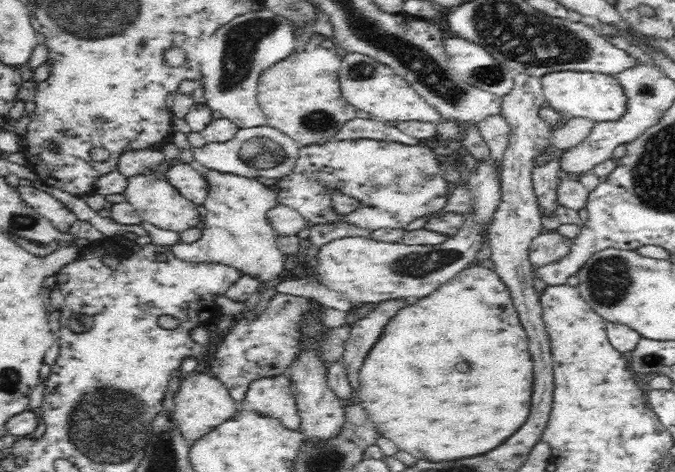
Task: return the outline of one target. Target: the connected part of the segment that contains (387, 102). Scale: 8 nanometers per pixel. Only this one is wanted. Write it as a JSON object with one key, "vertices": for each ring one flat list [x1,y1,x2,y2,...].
{"vertices":[[348,52,341,56,342,74,338,76,342,96,356,110,362,110,373,119,390,122,407,122,410,120,436,123,441,120,430,105,427,105,416,91,406,83,406,79,394,74,390,67,383,65,365,54]]}

